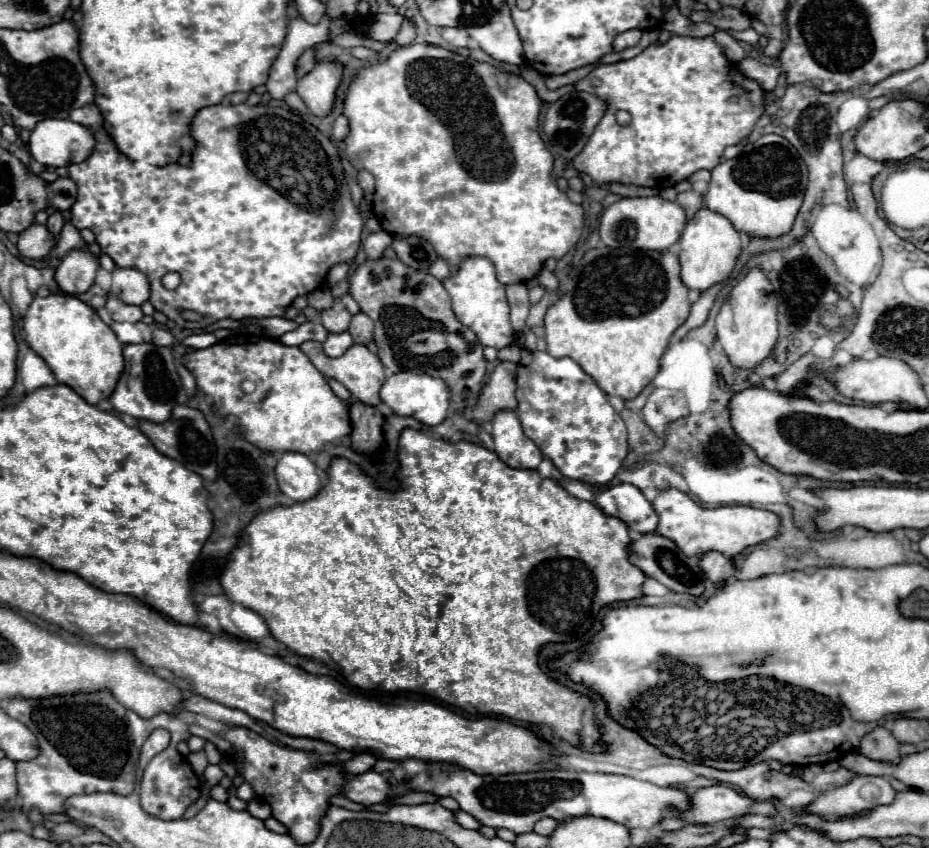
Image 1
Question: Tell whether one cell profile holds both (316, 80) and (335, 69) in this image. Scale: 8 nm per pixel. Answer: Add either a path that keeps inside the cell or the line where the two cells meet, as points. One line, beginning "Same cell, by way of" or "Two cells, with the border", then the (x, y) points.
Same cell, by way of (324, 70)

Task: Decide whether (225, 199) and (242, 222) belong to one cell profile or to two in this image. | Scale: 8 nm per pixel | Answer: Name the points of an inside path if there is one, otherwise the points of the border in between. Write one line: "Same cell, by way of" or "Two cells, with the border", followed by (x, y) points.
Same cell, by way of (242, 220)

